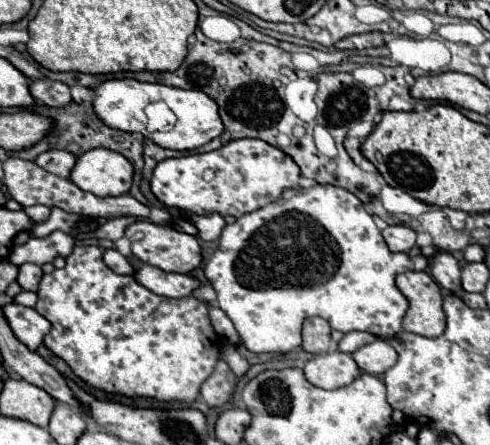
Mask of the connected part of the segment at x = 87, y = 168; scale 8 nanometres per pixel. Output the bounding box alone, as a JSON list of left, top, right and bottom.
[69,149,133,197]

